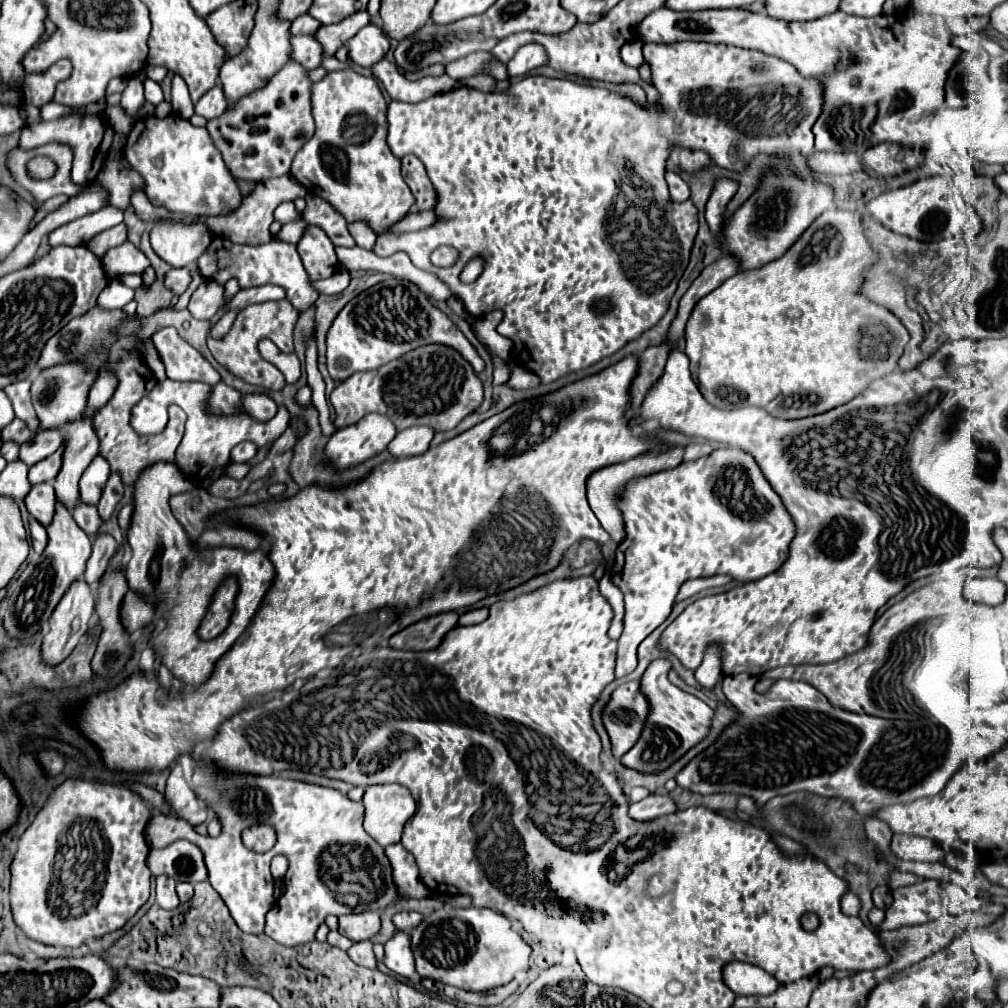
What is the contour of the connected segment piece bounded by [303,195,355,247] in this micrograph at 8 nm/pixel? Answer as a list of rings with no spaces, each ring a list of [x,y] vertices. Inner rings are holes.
[[[309,195],[307,207],[303,211],[303,219],[309,225],[321,227],[329,235],[329,239],[335,247],[355,247],[355,241],[347,231],[347,221],[341,219],[341,215],[337,211],[333,211],[333,207],[327,201]]]

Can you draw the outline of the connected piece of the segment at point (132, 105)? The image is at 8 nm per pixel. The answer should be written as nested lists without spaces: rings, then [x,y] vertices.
[[[129,79],[125,91],[123,91],[123,99],[121,99],[121,105],[123,109],[135,117],[137,115],[137,109],[145,103],[145,95],[143,95],[143,83],[139,79]]]

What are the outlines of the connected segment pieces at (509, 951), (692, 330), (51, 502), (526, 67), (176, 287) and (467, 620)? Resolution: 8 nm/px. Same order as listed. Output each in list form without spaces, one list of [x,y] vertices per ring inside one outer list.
[[[443,907],[439,911],[425,915],[421,925],[411,931],[411,949],[415,955],[419,977],[431,977],[433,981],[453,985],[465,991],[487,991],[509,983],[517,971],[525,971],[529,967],[531,955],[531,947],[511,927],[511,921],[505,915],[477,907]]]
[[[829,209],[811,223],[811,227],[799,237],[799,241],[781,259],[771,261],[761,269],[737,273],[737,275],[729,277],[725,283],[721,283],[713,293],[705,295],[693,307],[693,313],[691,313],[691,317],[687,321],[687,327],[685,327],[685,339],[687,339],[685,355],[689,357],[689,363],[691,363],[693,381],[699,381],[699,371],[707,371],[707,391],[701,391],[703,397],[713,407],[719,407],[719,409],[731,409],[731,407],[737,409],[737,407],[751,405],[751,407],[765,409],[769,415],[773,415],[777,419],[801,419],[801,417],[831,411],[833,407],[839,407],[841,403],[847,403],[849,399],[855,399],[857,395],[861,395],[865,391],[865,387],[869,387],[869,383],[873,379],[879,379],[879,377],[889,375],[891,371],[895,371],[897,361],[903,355],[903,349],[905,349],[905,345],[909,341],[909,331],[899,323],[899,319],[887,307],[875,305],[861,291],[865,271],[875,261],[877,261],[877,251],[871,247],[867,235],[865,235],[861,215],[857,211]]]
[[[51,483],[33,485],[33,489],[25,497],[25,505],[27,505],[29,513],[37,521],[41,521],[45,527],[51,523],[51,519],[55,515],[55,503],[57,503],[57,497],[55,497]]]
[[[531,43],[517,51],[517,55],[507,63],[507,69],[511,77],[517,77],[517,75],[527,75],[529,71],[537,67],[545,67],[545,65],[547,65],[545,49],[537,43]]]
[[[171,269],[165,277],[165,287],[171,289],[177,297],[187,289],[189,283],[191,283],[191,275],[187,269]]]
[[[483,607],[483,609],[475,609],[475,611],[467,611],[459,617],[459,625],[477,625],[477,623],[483,623],[489,615],[489,609]]]

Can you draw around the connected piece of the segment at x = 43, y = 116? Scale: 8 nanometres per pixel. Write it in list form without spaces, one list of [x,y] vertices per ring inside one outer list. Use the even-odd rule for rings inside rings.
[[[47,103],[47,105],[43,105],[43,107],[39,109],[39,119],[41,119],[41,121],[51,121],[51,119],[61,117],[63,111],[65,111],[63,105],[59,105],[59,103]]]

